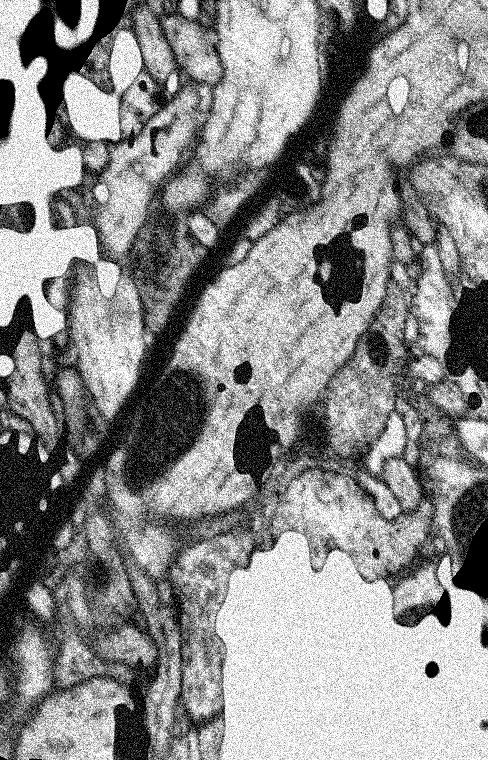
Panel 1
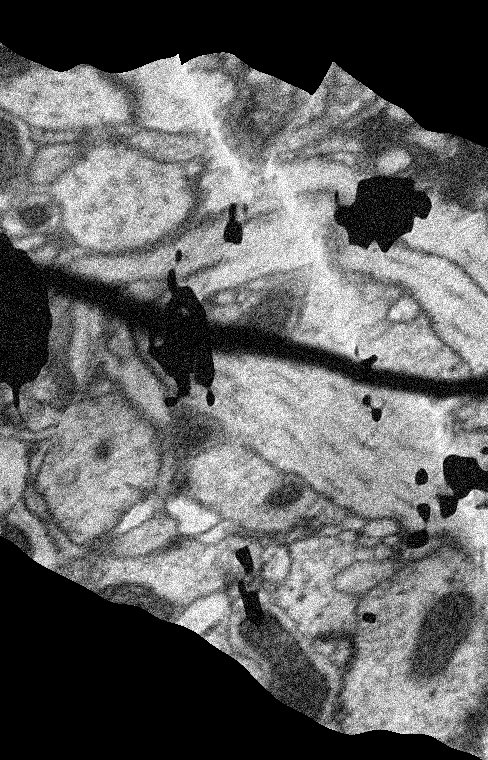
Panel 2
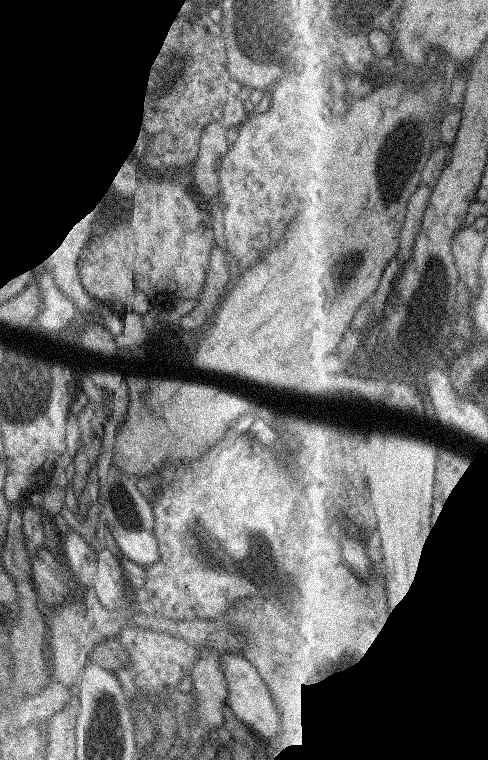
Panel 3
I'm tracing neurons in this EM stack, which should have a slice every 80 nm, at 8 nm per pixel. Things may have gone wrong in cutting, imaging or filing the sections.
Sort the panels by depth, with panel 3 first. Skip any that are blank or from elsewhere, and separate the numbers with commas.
3, 1, 2

